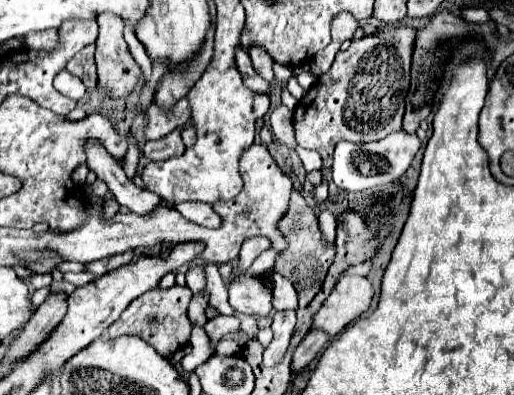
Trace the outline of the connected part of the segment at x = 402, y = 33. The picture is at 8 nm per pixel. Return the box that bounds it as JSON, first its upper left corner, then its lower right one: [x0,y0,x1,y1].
[294,23,416,169]

